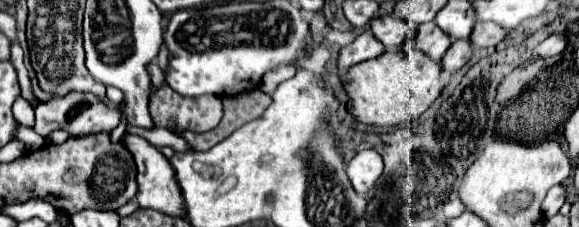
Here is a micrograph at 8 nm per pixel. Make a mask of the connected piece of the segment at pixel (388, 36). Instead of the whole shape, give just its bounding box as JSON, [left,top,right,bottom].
[371,16,415,48]

